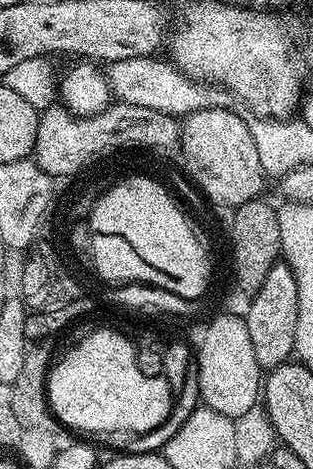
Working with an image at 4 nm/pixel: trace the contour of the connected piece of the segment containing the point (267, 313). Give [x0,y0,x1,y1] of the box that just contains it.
[245,263,297,371]

